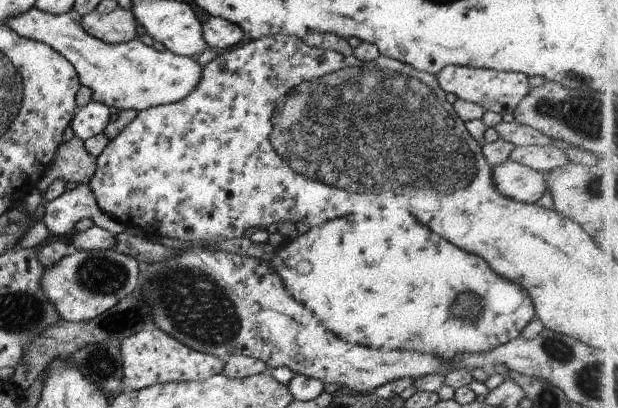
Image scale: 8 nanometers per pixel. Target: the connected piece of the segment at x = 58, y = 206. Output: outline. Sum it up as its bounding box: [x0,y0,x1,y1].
[42,183,123,236]

